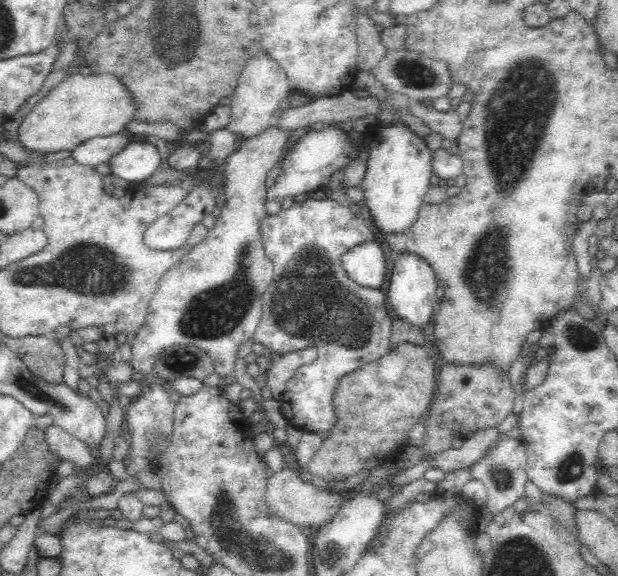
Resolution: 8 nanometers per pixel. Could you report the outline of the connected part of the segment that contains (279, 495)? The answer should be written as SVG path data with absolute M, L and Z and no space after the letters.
M284 468L268 478L265 490L265 503L270 508L270 513L280 516L288 522L300 524L301 528L320 528L330 522L344 499L345 494L330 492L326 488L321 490L318 486L300 479L299 472Z

